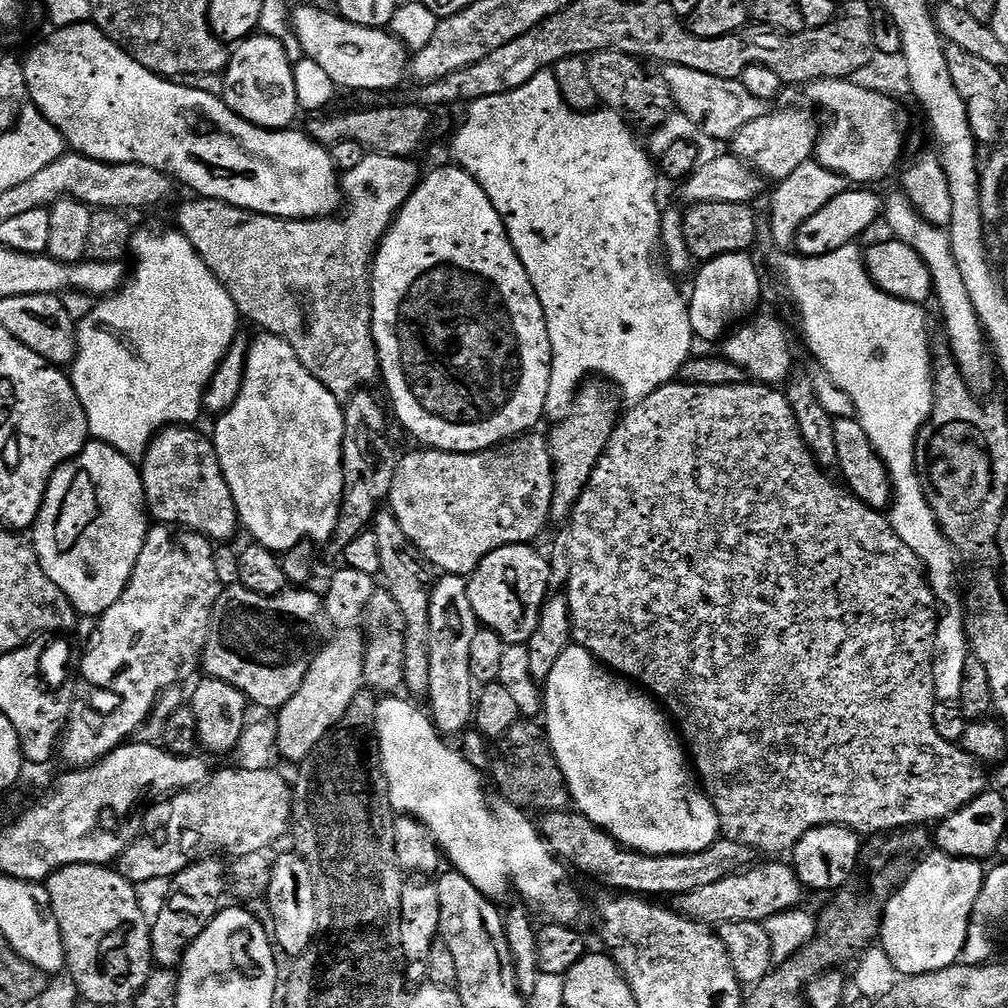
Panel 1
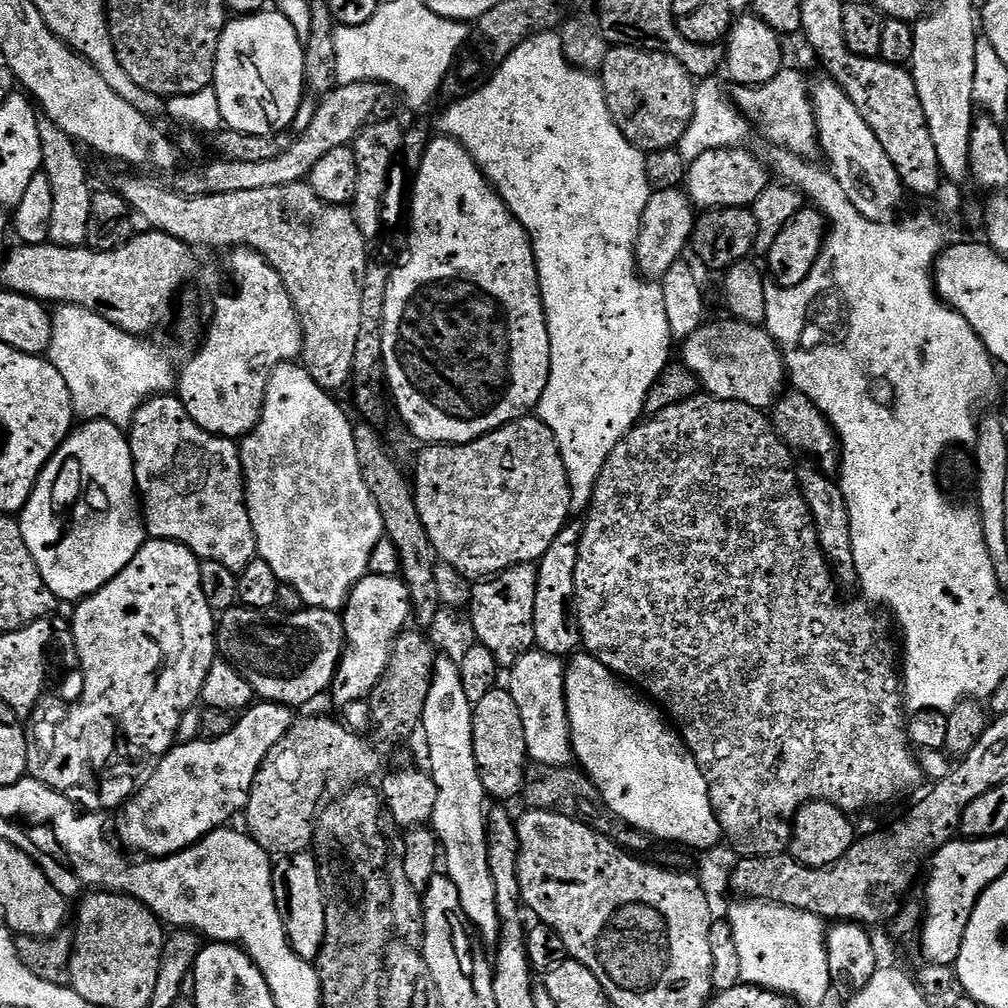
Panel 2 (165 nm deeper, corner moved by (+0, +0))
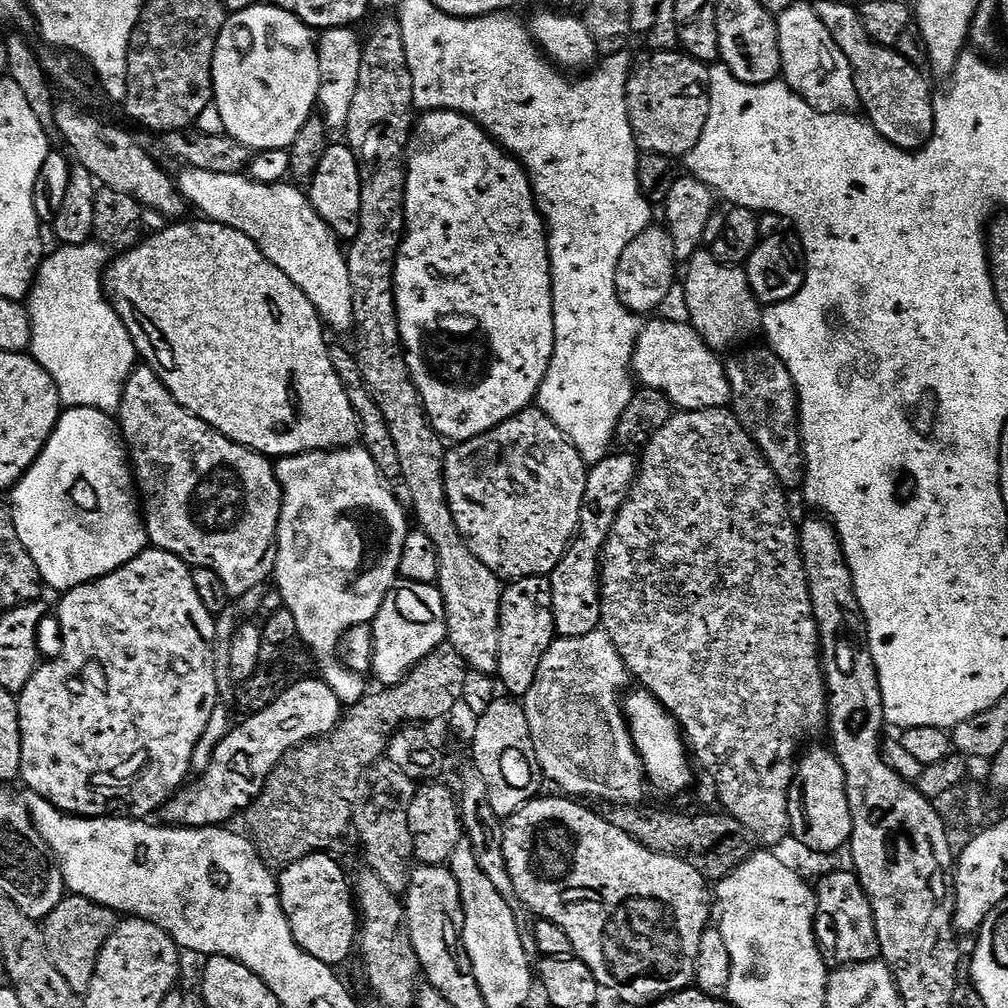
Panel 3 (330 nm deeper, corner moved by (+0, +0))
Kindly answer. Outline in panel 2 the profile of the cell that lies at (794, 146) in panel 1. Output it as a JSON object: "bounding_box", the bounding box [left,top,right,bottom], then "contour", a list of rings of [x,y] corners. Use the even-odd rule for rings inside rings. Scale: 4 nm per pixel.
{"bounding_box":[686,147,770,210],"contour":[[[747,147],[715,148],[704,152],[688,164],[686,191],[689,200],[700,210],[714,208],[751,208],[753,202],[770,183],[770,168],[763,164]]]}

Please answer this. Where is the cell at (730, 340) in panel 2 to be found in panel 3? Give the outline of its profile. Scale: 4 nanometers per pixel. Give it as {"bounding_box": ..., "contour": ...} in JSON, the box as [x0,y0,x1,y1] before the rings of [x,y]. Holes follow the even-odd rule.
{"bounding_box":[632,321,732,411],"contour":[[[647,321],[641,327],[632,365],[633,373],[643,387],[657,389],[679,411],[723,408],[731,401],[732,388],[723,359],[708,348],[692,325],[685,321]]]}

